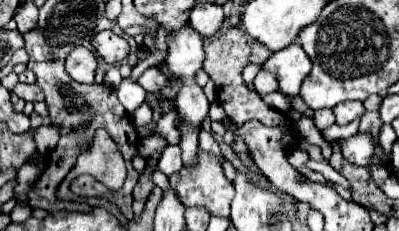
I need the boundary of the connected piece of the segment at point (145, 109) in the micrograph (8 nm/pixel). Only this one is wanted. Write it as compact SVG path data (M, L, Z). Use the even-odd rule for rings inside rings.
M147 103L139 105L133 113L131 113L131 121L135 127L141 127L141 125L147 125L151 123L151 107Z

